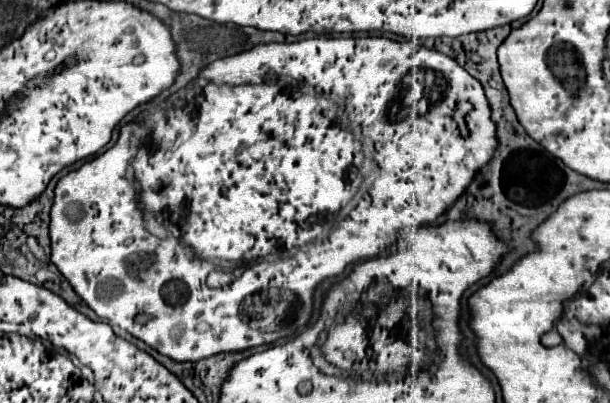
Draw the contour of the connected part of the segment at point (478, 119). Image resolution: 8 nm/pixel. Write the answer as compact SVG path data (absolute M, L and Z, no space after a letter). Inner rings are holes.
M312 37L302 39L296 43L270 43L270 45L256 45L254 49L248 49L246 53L236 53L234 57L218 59L202 73L190 81L190 85L182 87L176 95L172 95L164 105L158 107L156 115L150 115L140 129L132 135L130 123L120 129L118 141L100 153L98 157L86 161L78 169L64 175L56 189L54 189L54 205L50 215L50 247L52 247L52 261L58 267L58 271L70 281L74 291L80 295L80 299L98 315L102 320L110 324L117 336L127 339L138 347L138 341L144 341L148 347L156 349L158 353L178 361L178 363L194 363L212 355L220 353L236 353L246 351L264 343L274 343L284 337L296 335L300 329L304 329L310 321L312 307L314 307L314 289L328 277L338 277L344 273L344 267L360 261L360 259L372 259L378 257L382 251L392 247L398 239L398 235L404 229L416 229L420 225L436 221L442 213L446 213L468 189L470 181L476 173L480 173L482 167L490 163L490 157L494 157L494 149L498 149L498 137L496 137L496 125L490 117L490 105L486 101L486 95L482 93L482 83L478 79L472 79L470 73L462 71L460 65L436 51L424 47L416 37L406 41L394 41L386 37ZM302 87L310 87L312 93L300 91ZM458 101L468 101L474 105L474 111L466 115L466 127L468 133L462 133L454 121L454 113L458 107ZM134 135L138 139L138 151L134 143ZM368 145L374 149L374 159L380 165L378 179L374 181L374 187L360 199L356 211L348 213L348 217L340 217L340 207L346 207L350 203L350 193L356 195L360 189L362 179L358 177L358 165L362 165L364 151L362 147ZM80 203L84 209L82 221L70 221L66 219L66 205ZM144 213L152 213L160 225L164 225L166 233L160 237L148 233L144 229ZM216 261L224 263L244 263L250 267L244 267L244 277L236 277L226 289L210 289L206 287L206 277L210 271L216 269Z

